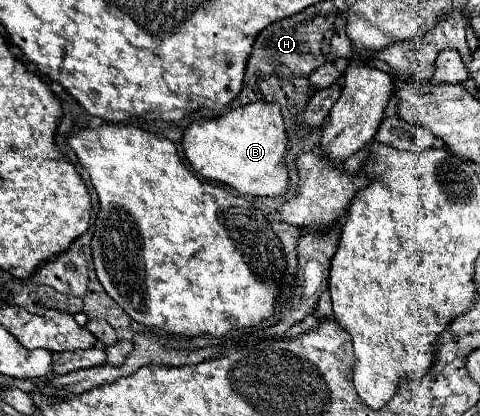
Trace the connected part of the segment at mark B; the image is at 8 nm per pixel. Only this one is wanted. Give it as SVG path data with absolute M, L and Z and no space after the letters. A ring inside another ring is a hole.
M256 102L244 108L234 108L222 118L212 118L212 120L202 120L200 124L192 124L184 132L182 144L190 166L206 180L224 182L240 194L262 196L262 198L276 198L288 190L290 178L288 178L288 168L284 166L284 158L288 154L288 136L286 136L286 128L278 104Z

